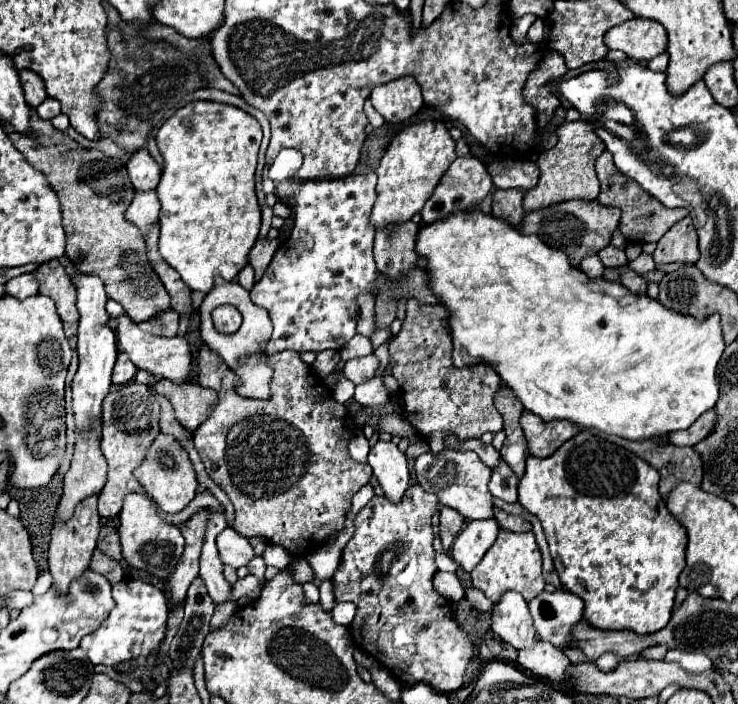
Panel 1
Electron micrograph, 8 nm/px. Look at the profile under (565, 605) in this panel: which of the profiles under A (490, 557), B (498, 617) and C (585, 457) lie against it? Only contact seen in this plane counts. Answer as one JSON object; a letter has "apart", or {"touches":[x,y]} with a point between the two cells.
{"A":{"touches":[536,595]},"B":{"touches":[532,620]},"C":{"touches":[578,596]}}

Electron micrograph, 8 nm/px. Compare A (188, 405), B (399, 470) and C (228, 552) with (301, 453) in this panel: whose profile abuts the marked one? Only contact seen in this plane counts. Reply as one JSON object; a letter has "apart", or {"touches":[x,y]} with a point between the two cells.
{"A":{"touches":[210,407]},"B":{"touches":[370,468]},"C":{"touches":[239,533]}}

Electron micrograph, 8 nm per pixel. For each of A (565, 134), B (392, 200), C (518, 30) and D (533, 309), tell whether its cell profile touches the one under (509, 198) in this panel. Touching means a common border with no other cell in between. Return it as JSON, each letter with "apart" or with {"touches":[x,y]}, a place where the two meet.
{"A":{"touches":[522,202]},"B":"apart","C":"apart","D":{"touches":[504,218]}}

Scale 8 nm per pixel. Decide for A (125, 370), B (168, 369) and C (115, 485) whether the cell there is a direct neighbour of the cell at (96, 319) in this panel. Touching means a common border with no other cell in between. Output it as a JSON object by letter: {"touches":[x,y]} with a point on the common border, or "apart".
{"A":{"touches":[112,371]},"B":{"touches":[115,337]},"C":{"touches":[102,404]}}

